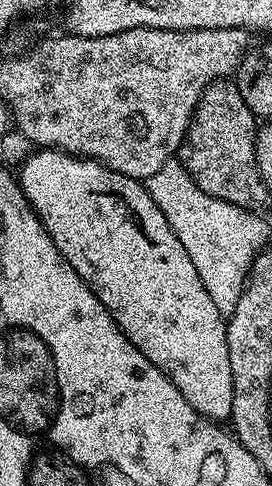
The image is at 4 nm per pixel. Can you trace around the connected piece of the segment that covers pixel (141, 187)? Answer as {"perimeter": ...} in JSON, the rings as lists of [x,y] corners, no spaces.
{"perimeter":[[[43,148],[28,154],[20,163],[18,183],[57,252],[96,293],[98,300],[102,300],[108,315],[118,323],[130,344],[172,381],[190,408],[212,422],[227,423],[234,404],[234,380],[226,344],[225,315],[214,308],[214,300],[210,300],[210,292],[206,292],[194,260],[186,256],[182,240],[178,240],[166,216],[162,216],[162,208],[154,204],[147,185],[139,178],[122,176],[122,172],[114,172],[90,158]]]}

